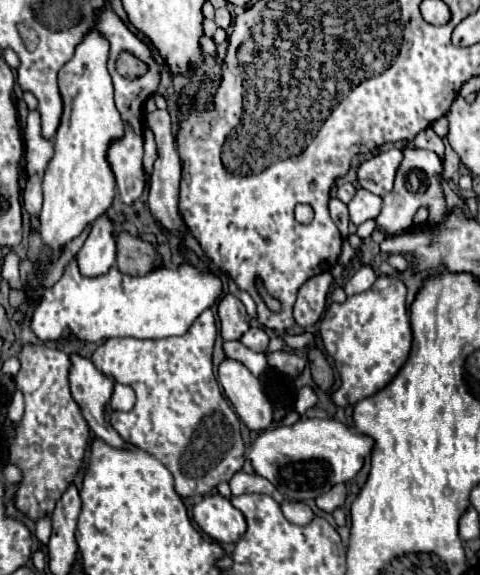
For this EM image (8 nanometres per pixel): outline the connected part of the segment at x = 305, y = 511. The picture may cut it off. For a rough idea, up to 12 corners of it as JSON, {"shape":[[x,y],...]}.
{"shape":[[292,500],[280,502],[292,524],[308,524],[314,512]]}

